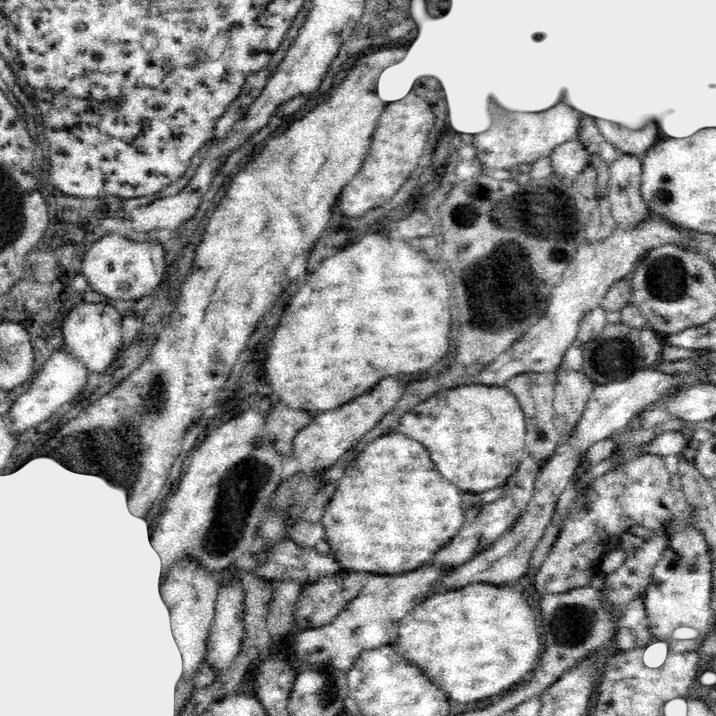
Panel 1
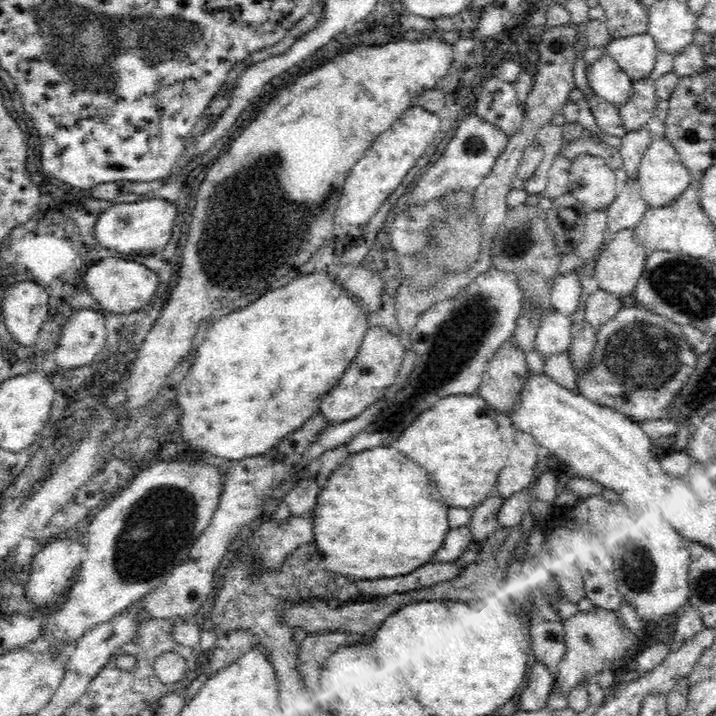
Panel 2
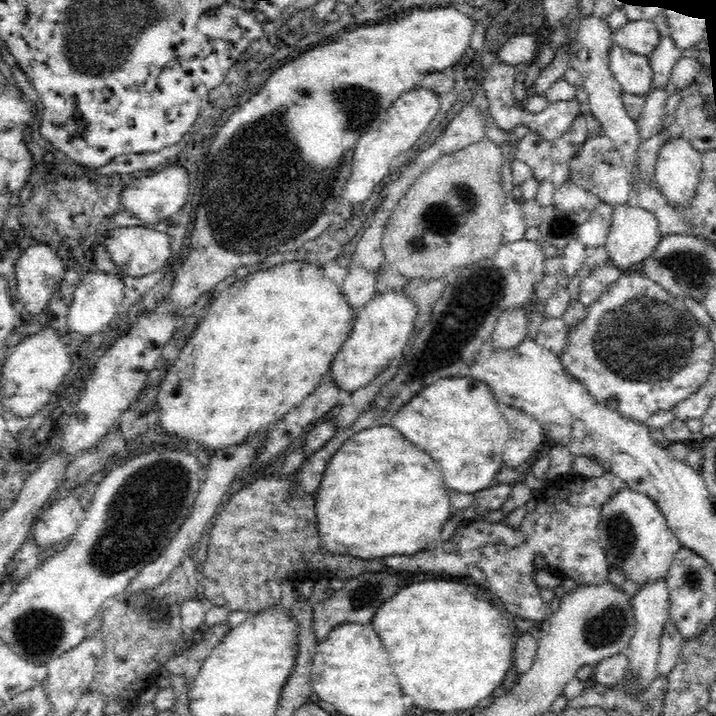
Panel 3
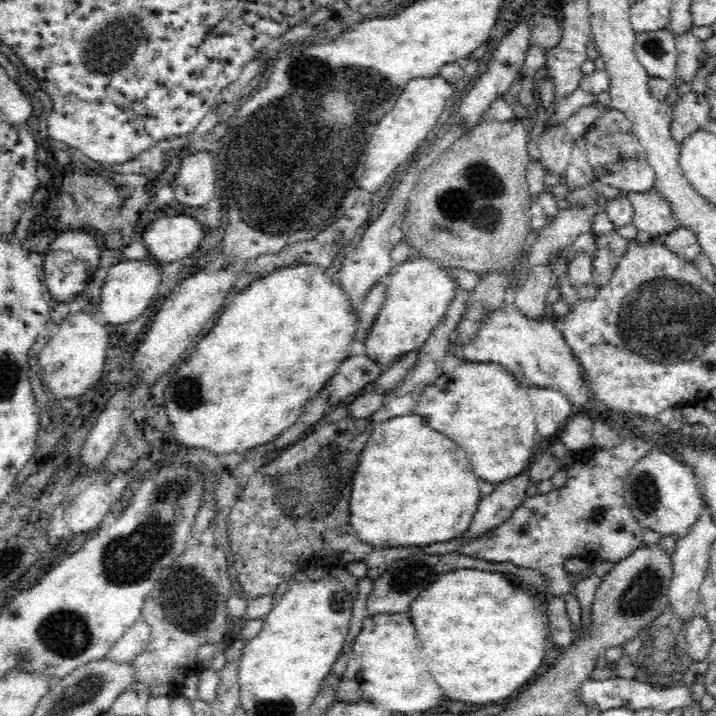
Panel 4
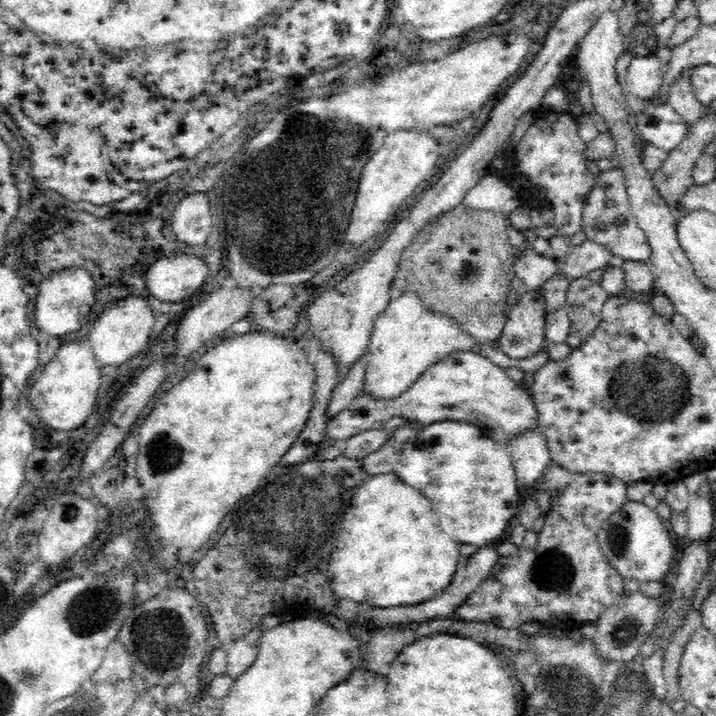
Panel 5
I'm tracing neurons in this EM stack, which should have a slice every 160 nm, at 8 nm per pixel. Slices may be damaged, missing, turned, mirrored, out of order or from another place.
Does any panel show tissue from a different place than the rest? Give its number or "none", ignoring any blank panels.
none

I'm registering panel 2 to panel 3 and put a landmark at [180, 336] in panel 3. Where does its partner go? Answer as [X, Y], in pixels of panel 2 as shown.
[179, 361]

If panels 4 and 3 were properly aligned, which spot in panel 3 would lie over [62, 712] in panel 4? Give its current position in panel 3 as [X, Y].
[29, 714]

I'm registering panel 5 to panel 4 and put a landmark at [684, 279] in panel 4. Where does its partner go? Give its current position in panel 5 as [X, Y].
[666, 347]

